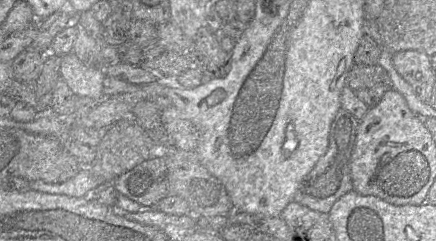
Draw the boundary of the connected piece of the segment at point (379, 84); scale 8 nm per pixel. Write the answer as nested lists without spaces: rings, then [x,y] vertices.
[[[354,64],[346,78],[346,85],[368,108],[376,106],[385,92],[392,89],[388,72],[379,64]]]

